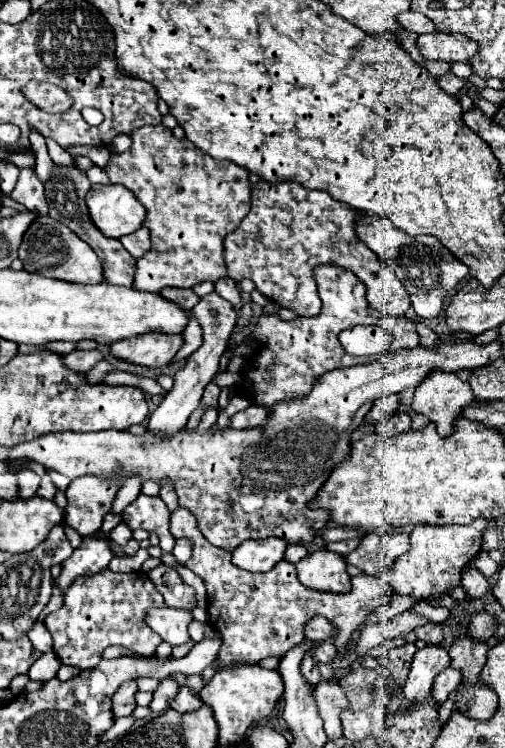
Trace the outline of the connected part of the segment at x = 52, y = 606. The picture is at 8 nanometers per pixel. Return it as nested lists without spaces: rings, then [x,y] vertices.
[[[53,584],[53,591],[52,591],[52,596],[46,605],[45,609],[40,613],[39,615],[39,621],[44,621],[45,617],[52,613],[53,611],[59,610],[64,602],[64,594],[61,593],[60,589],[58,587],[55,587],[55,584]]]

